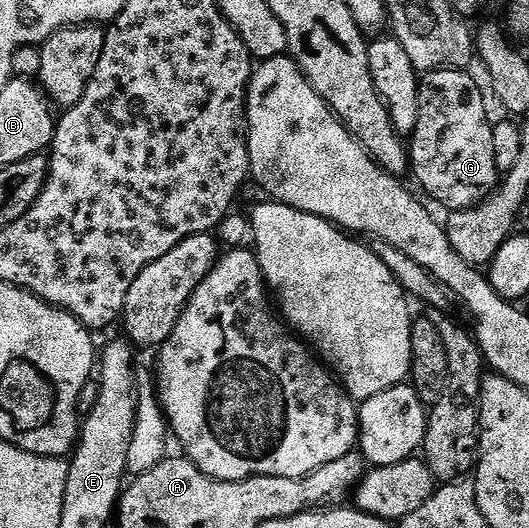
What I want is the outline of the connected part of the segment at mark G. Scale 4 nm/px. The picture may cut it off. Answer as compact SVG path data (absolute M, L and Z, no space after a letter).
M434 70L420 76L419 121L408 144L411 175L449 211L476 207L499 182L489 107L480 85L469 75L468 70Z

